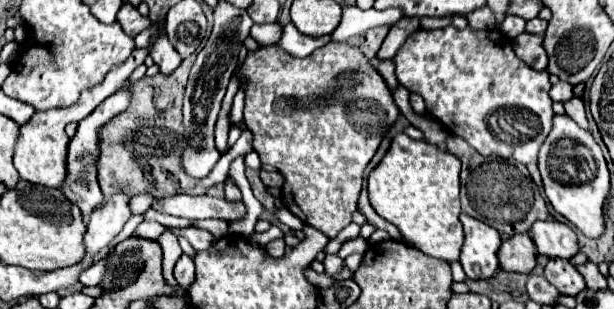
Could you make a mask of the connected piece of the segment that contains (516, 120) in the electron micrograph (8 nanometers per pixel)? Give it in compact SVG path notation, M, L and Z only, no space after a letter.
M445 26L439 30L417 30L413 32L405 44L393 56L395 76L401 86L409 92L423 96L427 112L437 118L447 132L465 138L479 154L483 156L501 156L501 158L515 158L521 164L537 162L537 152L543 140L551 130L551 98L549 98L549 82L547 72L533 72L523 60L519 60L513 52L511 40L491 28L491 30L473 30L471 26L457 30L453 26Z

